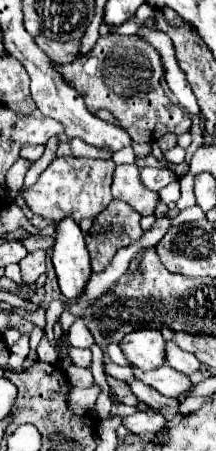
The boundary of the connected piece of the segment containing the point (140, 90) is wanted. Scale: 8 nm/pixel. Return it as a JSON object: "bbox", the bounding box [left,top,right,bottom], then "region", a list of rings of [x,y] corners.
{"bbox":[56,36,190,144],"region":[[[100,36],[96,46],[86,56],[74,60],[66,68],[56,66],[56,70],[68,82],[72,82],[76,90],[80,90],[80,96],[84,98],[90,112],[96,112],[100,108],[110,110],[120,120],[130,138],[138,144],[156,142],[168,132],[178,136],[190,130],[190,114],[174,104],[160,86],[160,80],[164,78],[164,64],[160,60],[160,54],[140,36]]]}

